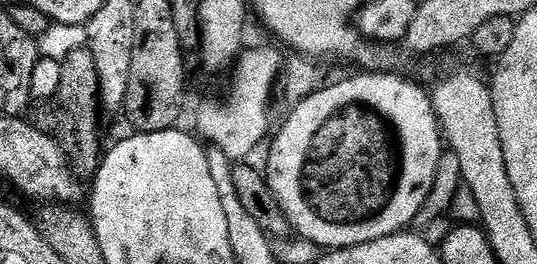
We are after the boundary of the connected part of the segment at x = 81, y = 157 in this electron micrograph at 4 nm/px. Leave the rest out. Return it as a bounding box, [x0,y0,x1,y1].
[34,47,102,181]

